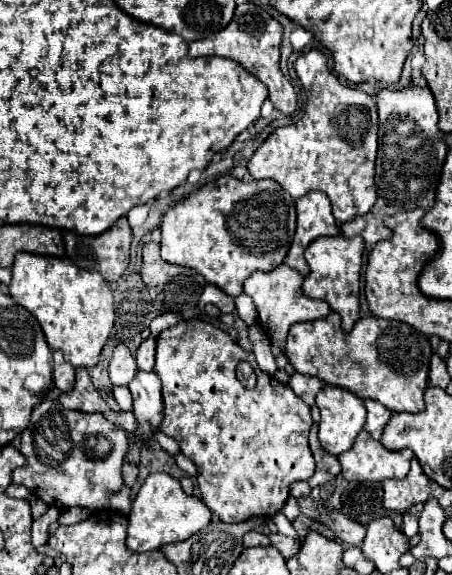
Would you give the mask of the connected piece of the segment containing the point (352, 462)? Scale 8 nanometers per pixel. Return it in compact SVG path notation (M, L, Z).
M361 431L355 439L355 445L339 455L343 467L341 475L347 481L385 481L401 479L409 473L409 461L413 453L409 449L387 451L379 441L369 437L367 431Z

